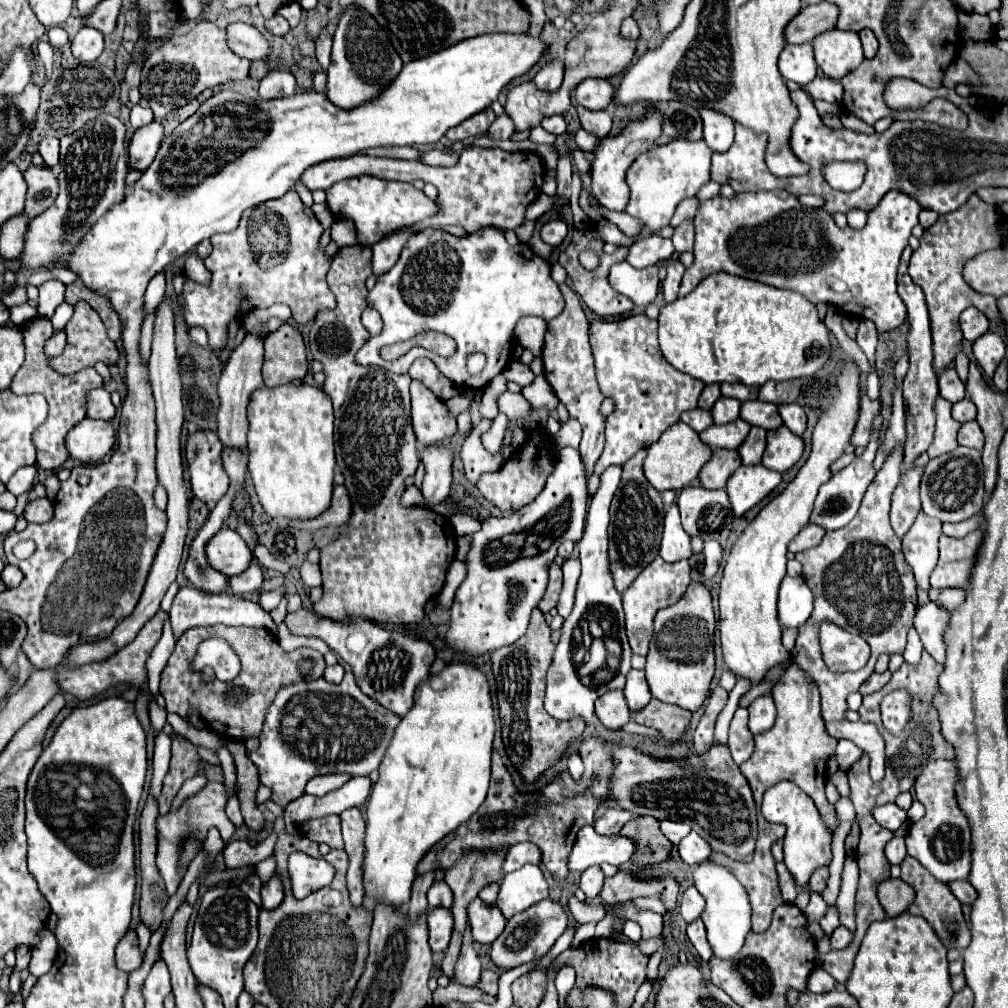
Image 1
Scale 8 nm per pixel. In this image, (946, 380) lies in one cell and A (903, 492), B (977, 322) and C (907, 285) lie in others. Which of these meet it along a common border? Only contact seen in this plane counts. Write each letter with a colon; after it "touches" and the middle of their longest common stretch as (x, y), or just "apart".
A: apart
B: apart
C: touches (937, 383)

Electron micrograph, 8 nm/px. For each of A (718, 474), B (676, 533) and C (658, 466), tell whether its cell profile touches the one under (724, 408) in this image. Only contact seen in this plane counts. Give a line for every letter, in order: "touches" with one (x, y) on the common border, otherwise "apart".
A: apart
B: apart
C: apart

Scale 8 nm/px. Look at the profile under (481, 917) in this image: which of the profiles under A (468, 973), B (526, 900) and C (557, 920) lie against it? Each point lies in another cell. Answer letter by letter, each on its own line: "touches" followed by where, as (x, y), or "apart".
A: touches (471, 934)
B: touches (500, 910)
C: touches (499, 934)

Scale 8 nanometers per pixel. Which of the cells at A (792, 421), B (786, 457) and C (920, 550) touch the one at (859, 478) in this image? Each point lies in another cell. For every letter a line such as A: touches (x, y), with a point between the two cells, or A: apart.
A: apart
B: apart
C: apart

